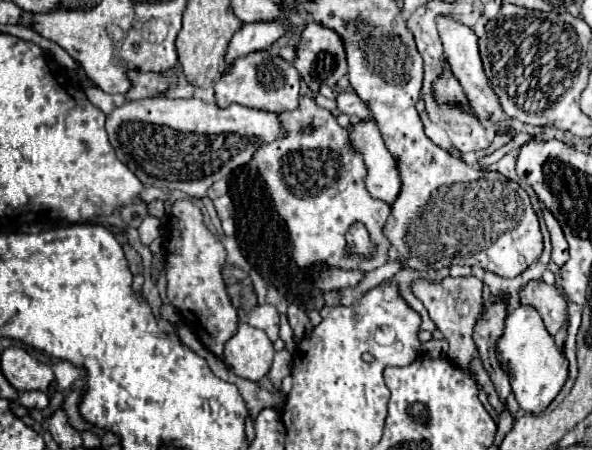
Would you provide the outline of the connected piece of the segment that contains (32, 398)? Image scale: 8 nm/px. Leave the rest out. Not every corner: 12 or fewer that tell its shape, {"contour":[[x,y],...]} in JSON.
{"contour":[[25,391],[19,403],[29,409],[45,409],[49,399],[43,391]]}

